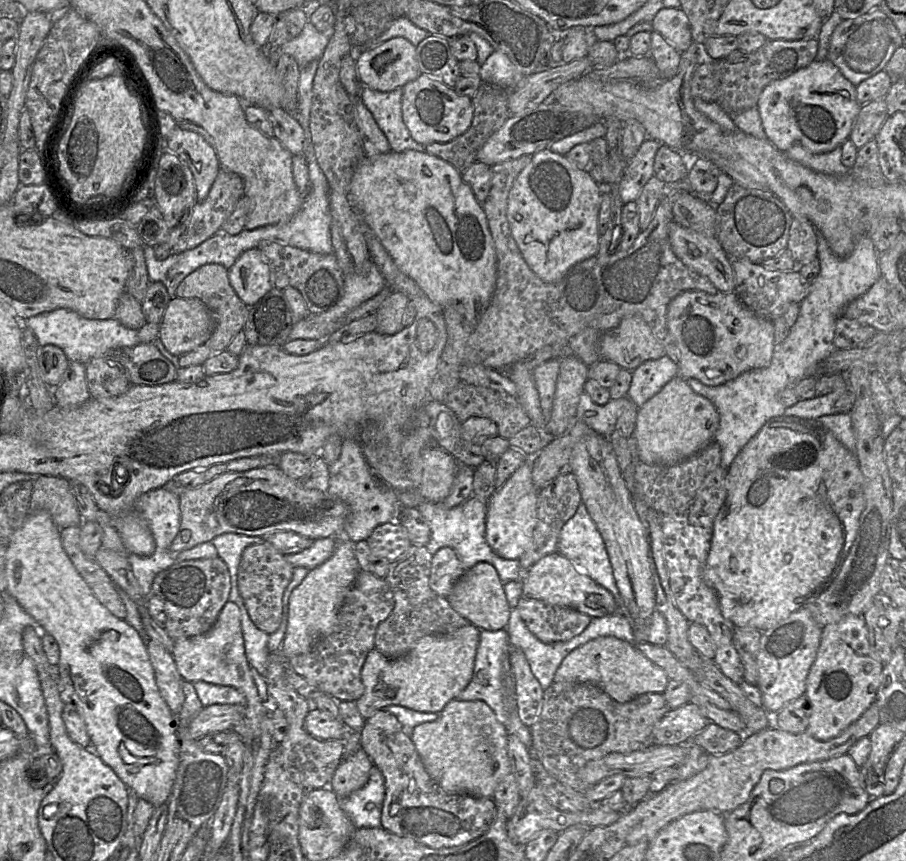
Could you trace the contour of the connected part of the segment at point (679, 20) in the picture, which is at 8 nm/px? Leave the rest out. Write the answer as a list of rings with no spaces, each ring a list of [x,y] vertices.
[[[681,8],[659,10],[651,25],[654,32],[661,34],[680,53],[685,52],[693,42],[689,21]]]

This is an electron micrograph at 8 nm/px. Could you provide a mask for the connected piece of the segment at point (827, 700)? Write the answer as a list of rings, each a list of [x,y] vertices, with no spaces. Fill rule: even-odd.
[[[849,615],[822,628],[816,659],[806,679],[810,716],[806,733],[819,741],[840,735],[876,701],[884,665],[875,656],[862,616]]]

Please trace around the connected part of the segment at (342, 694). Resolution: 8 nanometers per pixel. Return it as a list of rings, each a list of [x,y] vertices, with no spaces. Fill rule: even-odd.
[[[361,570],[339,611],[337,629],[321,638],[309,652],[287,659],[288,665],[334,699],[356,701],[365,691],[361,670],[368,653],[375,648],[377,627],[391,614],[394,605],[394,594],[386,580]]]

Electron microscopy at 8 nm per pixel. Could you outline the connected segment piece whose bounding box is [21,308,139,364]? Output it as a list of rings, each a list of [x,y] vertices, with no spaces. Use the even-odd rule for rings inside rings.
[[[65,308],[44,312],[21,322],[33,331],[40,346],[56,345],[64,351],[69,361],[83,364],[87,364],[93,358],[112,354],[119,348],[139,344],[138,330],[127,328],[115,318],[88,319]]]

